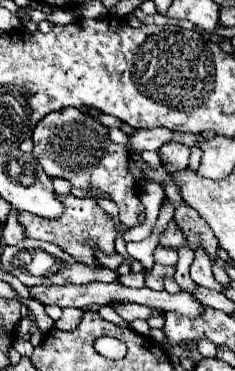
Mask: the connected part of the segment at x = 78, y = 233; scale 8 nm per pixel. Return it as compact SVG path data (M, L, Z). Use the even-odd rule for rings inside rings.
M60 196L62 204L64 204L64 216L56 218L56 220L48 220L48 218L40 218L40 216L32 216L28 212L20 212L18 220L20 224L24 224L26 228L26 236L28 238L36 238L36 240L46 240L52 242L56 246L60 246L62 250L66 250L70 256L74 256L76 260L88 264L88 266L96 266L96 258L94 258L94 246L102 248L106 254L112 254L114 250L114 224L108 220L106 212L96 204L94 198L76 198L76 196Z

